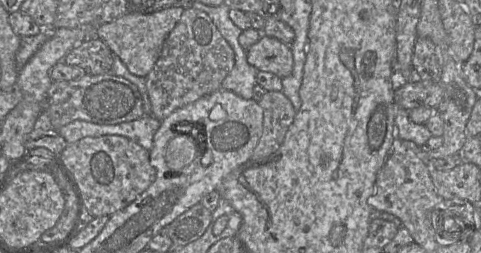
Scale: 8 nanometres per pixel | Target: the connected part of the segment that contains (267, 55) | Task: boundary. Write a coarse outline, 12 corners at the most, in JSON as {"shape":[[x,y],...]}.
{"shape":[[262,34],[246,53],[248,63],[281,79],[292,73],[292,51]]}

